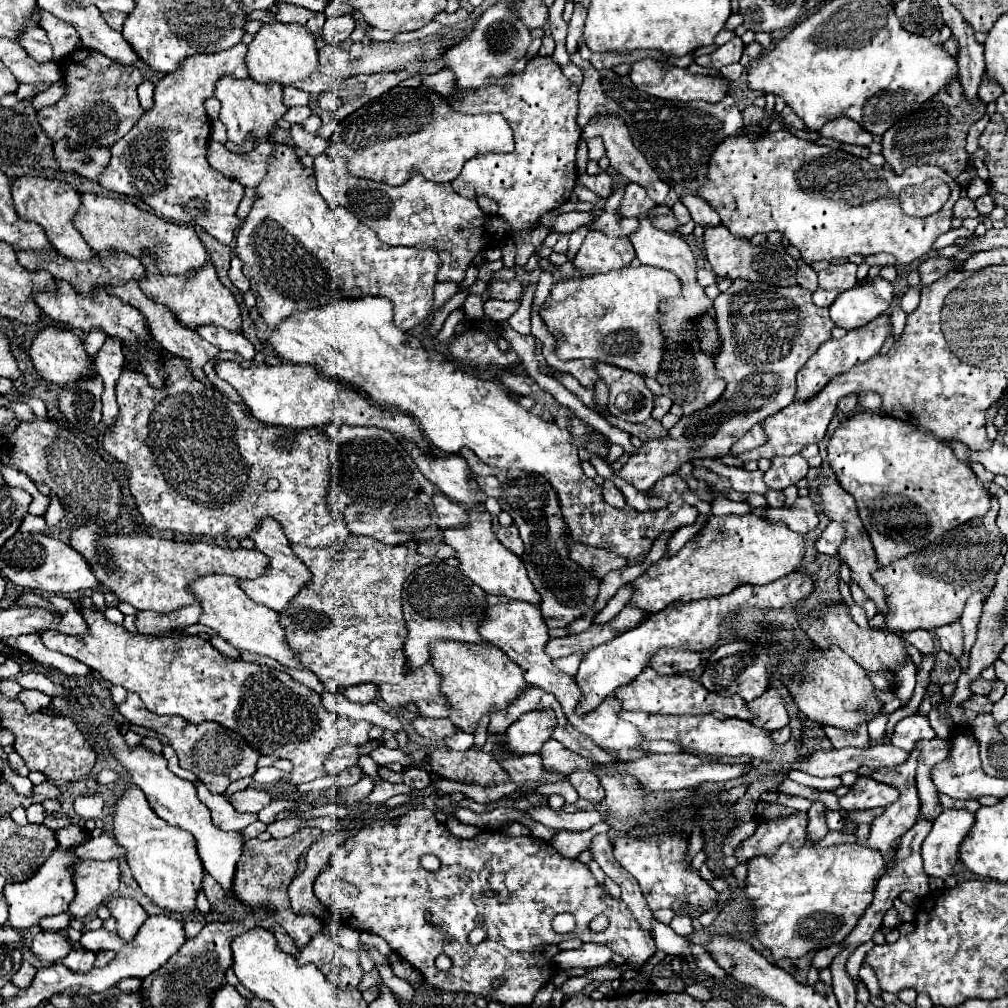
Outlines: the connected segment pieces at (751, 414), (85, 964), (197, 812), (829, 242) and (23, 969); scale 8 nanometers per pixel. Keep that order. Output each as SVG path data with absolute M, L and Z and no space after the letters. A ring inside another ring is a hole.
M735 279L733 285L725 293L719 293L719 297L713 301L715 319L721 331L721 355L715 359L715 371L725 381L725 391L717 401L703 407L701 411L681 417L681 421L671 427L665 437L645 441L639 451L629 457L627 465L619 469L619 477L629 481L637 491L649 491L657 479L675 473L683 463L727 455L731 445L741 439L755 423L761 423L765 417L781 411L795 399L795 377L807 359L819 349L819 345L831 339L833 321L829 319L827 307L817 307L811 301L811 291L799 285L785 289L765 287L767 285L751 283L747 279Z
M73 947L69 951L69 955L65 959L59 961L61 965L69 967L71 971L77 971L77 973L85 973L85 971L91 971L93 969L93 963L95 963L95 953L93 951L85 951L85 949L79 949L79 947Z
M101 727L101 733L107 735L109 741L109 751L121 761L121 765L127 769L127 773L133 777L135 785L139 785L151 805L151 809L165 819L169 825L175 825L179 829L185 829L189 833L193 833L193 837L197 839L197 851L199 857L205 865L205 871L227 891L225 895L225 905L231 911L239 911L239 909L249 909L247 905L243 905L233 891L233 881L235 881L235 869L237 869L237 861L241 851L245 849L247 839L239 833L239 831L223 831L219 829L213 821L211 821L211 813L209 809L199 801L197 797L197 789L191 781L185 781L181 777L177 777L175 773L171 773L167 769L167 761L163 755L153 755L149 753L143 745L137 749L129 749L125 745L125 739L121 735L119 729L115 727Z
M775 131L759 135L757 139L737 135L721 143L721 147L717 147L717 153L713 153L707 183L699 191L699 195L719 213L721 223L735 237L751 239L757 233L767 235L771 231L779 231L793 247L799 249L801 259L807 265L821 259L831 261L831 259L847 259L849 255L867 257L877 253L889 253L897 259L897 263L907 265L929 255L933 251L935 239L951 229L953 205L961 195L961 187L941 167L929 165L907 167L903 175L895 175L893 171L877 169L867 159L849 155L841 149L819 147L811 141L791 135L789 131ZM931 177L939 177L951 187L949 201L943 205L941 211L925 219L905 215L899 207L899 191L907 185L923 183L925 179Z
M23 961L21 967L19 967L19 971L13 975L11 981L13 981L13 985L17 985L19 989L27 989L27 987L31 985L35 973L37 973L37 969L35 969L29 961Z

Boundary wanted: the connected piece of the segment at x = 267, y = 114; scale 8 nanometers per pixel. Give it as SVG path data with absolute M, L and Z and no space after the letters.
M225 77L217 83L215 97L221 101L221 115L219 119L227 127L227 139L243 145L247 137L251 137L255 143L265 139L279 119L287 113L287 105L283 103L283 87L281 85L261 85L253 79L233 79Z

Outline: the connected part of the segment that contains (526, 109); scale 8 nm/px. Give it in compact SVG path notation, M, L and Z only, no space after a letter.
M535 57L527 63L525 71L521 75L507 75L501 79L501 83L495 83L493 87L481 87L481 91L467 91L467 95L461 95L463 101L449 101L453 109L465 111L465 113L501 113L515 135L515 151L511 153L483 153L473 159L469 159L459 173L459 177L451 183L453 189L459 195L465 195L469 199L475 199L477 195L487 195L499 205L499 217L503 217L511 229L511 233L519 231L531 231L539 225L539 219L551 211L561 207L565 201L569 201L575 181L577 181L577 169L575 169L575 151L581 139L581 129L577 127L577 87L561 73L561 67L551 57Z

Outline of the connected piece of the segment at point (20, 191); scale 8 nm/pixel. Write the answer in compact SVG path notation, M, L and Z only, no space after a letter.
M17 177L11 185L15 211L23 221L33 221L43 227L47 237L51 239L55 251L67 259L75 261L91 261L95 257L93 249L85 243L83 235L73 227L73 217L81 209L81 193L75 191L69 183L57 179L41 179L41 177Z

